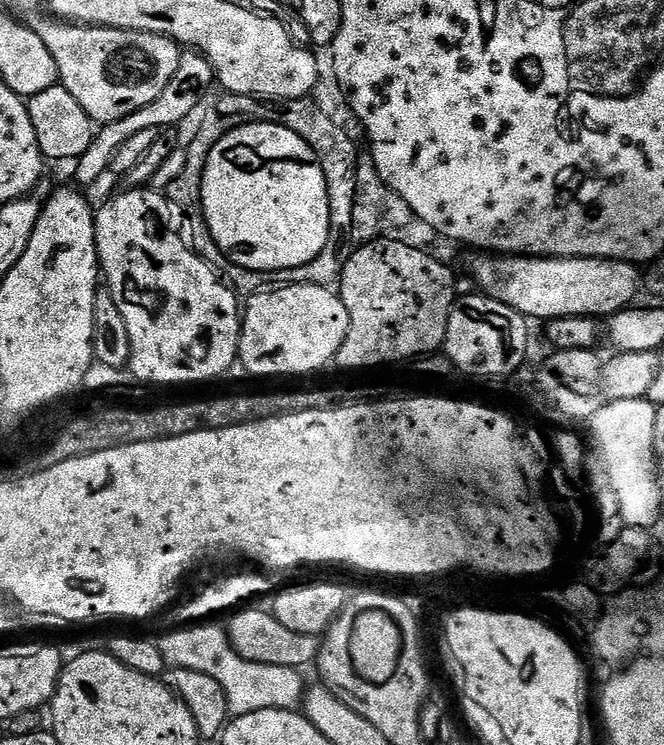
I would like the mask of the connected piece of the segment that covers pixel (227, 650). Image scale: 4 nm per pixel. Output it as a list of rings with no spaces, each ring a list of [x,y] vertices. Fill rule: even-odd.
[[[218,626],[202,628],[182,628],[168,630],[158,640],[160,653],[168,668],[194,670],[197,674],[213,679],[224,697],[227,711],[233,717],[254,714],[258,710],[292,710],[303,701],[306,683],[300,675],[301,669],[290,666],[266,666],[243,660],[232,650],[225,631]]]

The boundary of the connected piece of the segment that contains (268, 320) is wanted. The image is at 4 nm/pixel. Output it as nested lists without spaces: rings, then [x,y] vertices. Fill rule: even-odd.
[[[288,282],[251,293],[247,300],[242,312],[238,360],[250,375],[308,376],[335,361],[350,326],[350,314],[346,314],[342,298],[331,287]]]

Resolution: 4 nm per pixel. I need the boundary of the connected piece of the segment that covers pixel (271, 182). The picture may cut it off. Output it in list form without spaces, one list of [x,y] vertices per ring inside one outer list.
[[[245,122],[233,132],[227,132],[225,136],[210,150],[208,161],[204,167],[202,178],[202,198],[200,206],[205,224],[207,224],[218,250],[228,260],[229,265],[238,268],[248,268],[251,272],[263,274],[266,272],[280,273],[282,270],[290,270],[298,266],[311,266],[314,258],[322,254],[322,250],[328,241],[328,235],[332,229],[332,214],[334,205],[330,195],[330,180],[325,176],[324,169],[316,159],[316,152],[312,149],[307,139],[303,140],[292,128],[287,128],[281,122]]]

